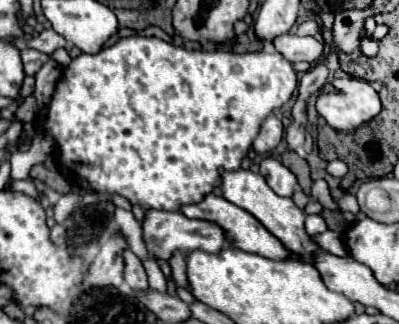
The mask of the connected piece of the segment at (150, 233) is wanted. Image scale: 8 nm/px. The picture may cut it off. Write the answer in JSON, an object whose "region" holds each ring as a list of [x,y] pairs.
{"region":[[[147,211],[145,219],[143,219],[143,241],[147,245],[147,251],[153,259],[169,259],[171,253],[175,249],[181,249],[185,253],[201,249],[207,253],[217,253],[225,247],[225,237],[223,231],[209,223],[209,221],[197,221],[197,219],[187,219],[183,213],[173,211],[173,213],[165,213],[165,211]]]}

